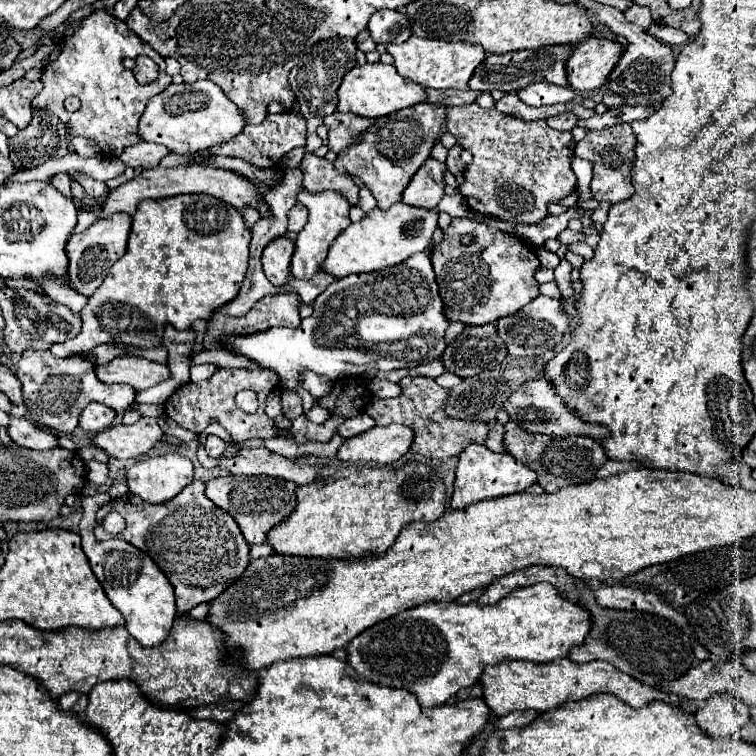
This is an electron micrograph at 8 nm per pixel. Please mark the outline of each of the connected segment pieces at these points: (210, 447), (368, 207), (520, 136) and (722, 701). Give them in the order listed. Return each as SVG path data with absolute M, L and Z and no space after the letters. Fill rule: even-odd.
M208 435L206 441L204 441L204 447L206 447L206 453L208 453L210 457L220 457L220 455L224 453L226 443L224 443L220 437L216 437L216 435Z
M362 187L359 192L358 207L360 207L365 213L368 213L376 206L376 199L371 191L367 187Z
M478 103L446 107L446 129L458 139L460 145L472 151L474 159L464 171L464 183L460 193L464 195L468 207L476 213L502 219L510 225L534 225L548 215L548 205L564 199L568 193L576 191L576 175L570 169L572 159L572 133L556 131L546 125L546 119L522 121L512 115L504 115L496 109L482 109Z
M714 695L696 713L698 727L708 737L732 737L748 723L748 707L732 695Z

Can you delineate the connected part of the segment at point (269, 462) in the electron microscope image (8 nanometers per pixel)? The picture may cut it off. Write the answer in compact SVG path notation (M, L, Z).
M266 447L256 449L240 449L232 457L220 459L220 469L230 471L232 475L270 475L286 481L294 481L296 485L308 485L316 479L316 469L310 465L302 465L294 459L286 459L268 451Z

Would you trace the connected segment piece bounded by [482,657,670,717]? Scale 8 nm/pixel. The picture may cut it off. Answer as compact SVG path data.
M560 657L556 661L548 663L532 663L532 661L504 661L500 665L486 667L482 675L484 685L484 701L490 707L490 711L498 717L508 715L512 711L522 709L534 709L534 711L548 711L552 707L558 707L566 701L578 701L584 697L590 697L594 693L612 693L624 703L632 707L644 707L650 701L666 701L670 703L670 695L664 695L664 691L642 685L640 681L632 679L630 675L624 675L620 669L612 667L606 661L590 661L590 663L574 663L568 657Z

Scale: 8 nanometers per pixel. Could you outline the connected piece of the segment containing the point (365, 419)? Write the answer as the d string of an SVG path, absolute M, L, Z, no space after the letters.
M360 413L360 415L352 417L352 419L346 419L346 421L338 427L338 433L340 433L344 439L348 439L348 437L354 437L354 435L360 435L360 433L368 431L372 425L376 425L376 423L370 419L370 415Z

